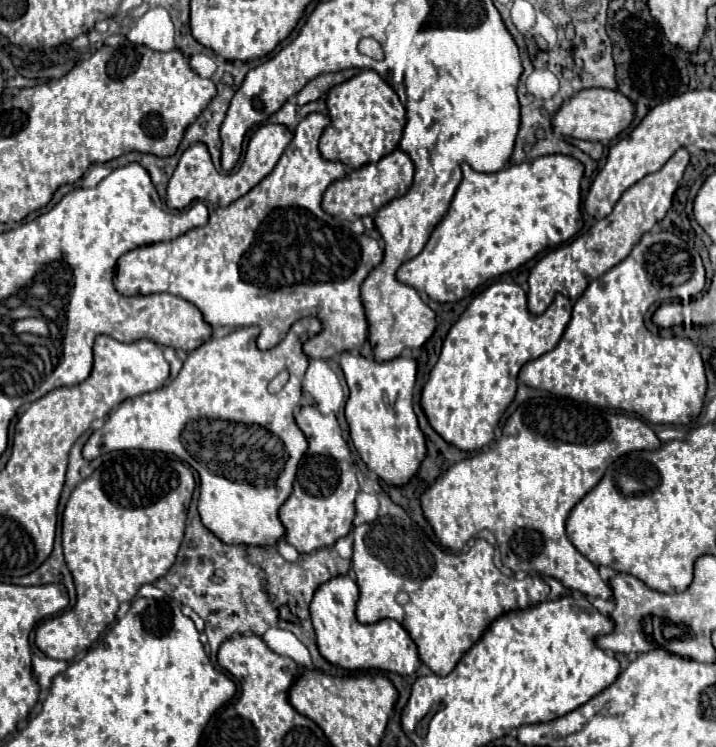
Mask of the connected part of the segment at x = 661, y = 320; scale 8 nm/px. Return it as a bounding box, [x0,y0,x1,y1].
[653,303,683,327]

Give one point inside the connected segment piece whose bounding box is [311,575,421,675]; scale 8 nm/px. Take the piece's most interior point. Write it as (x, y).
(385, 645)

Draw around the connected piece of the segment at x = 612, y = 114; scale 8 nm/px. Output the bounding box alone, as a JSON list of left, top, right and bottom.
[553,89,635,141]

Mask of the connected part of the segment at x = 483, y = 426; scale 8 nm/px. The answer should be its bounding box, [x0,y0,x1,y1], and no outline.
[421,281,571,451]

